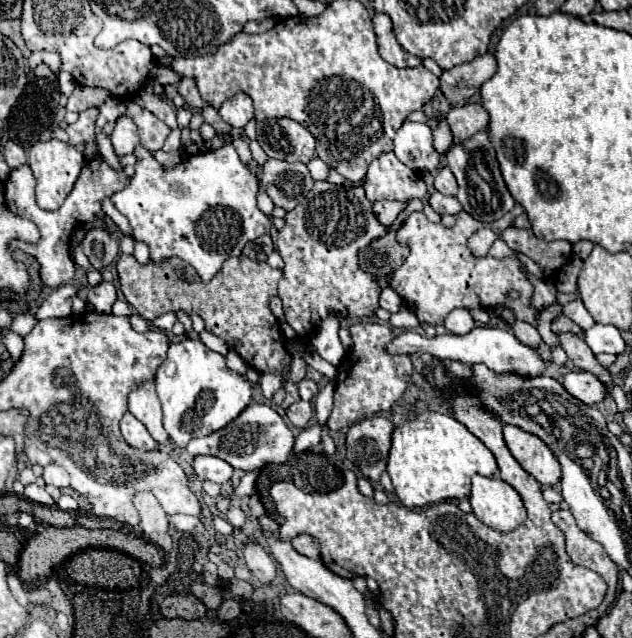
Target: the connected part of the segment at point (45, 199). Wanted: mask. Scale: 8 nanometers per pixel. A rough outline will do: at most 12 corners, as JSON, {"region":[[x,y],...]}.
{"region":[[40,140],[28,152],[36,202],[58,210],[84,166],[68,142]]}

